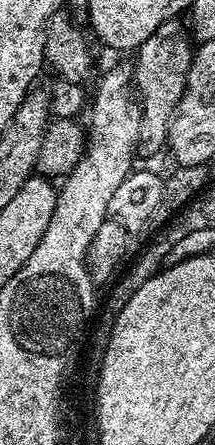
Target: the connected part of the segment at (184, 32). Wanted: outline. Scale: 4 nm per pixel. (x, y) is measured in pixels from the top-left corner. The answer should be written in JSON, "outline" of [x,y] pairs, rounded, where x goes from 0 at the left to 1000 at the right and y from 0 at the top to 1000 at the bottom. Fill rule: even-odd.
{"outline":[[[837,40],[781,43],[665,101],[628,117],[628,178],[647,189],[647,229],[656,243],[656,308],[651,328],[693,339],[763,333],[786,301],[786,276],[860,207],[879,157],[907,121],[884,72]],[[884,97],[884,99],[879,99]],[[656,187],[656,196],[651,196]]]}

